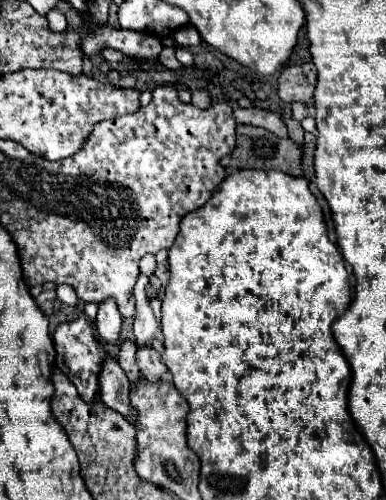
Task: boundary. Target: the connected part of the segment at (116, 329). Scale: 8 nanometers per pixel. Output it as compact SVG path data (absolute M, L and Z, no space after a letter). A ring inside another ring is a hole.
M114 299L102 301L98 307L98 317L96 317L96 327L100 337L106 339L108 343L116 343L120 339L120 325L122 325L122 315Z

